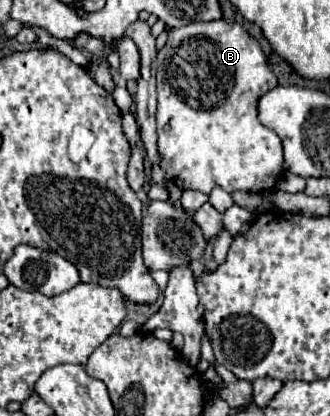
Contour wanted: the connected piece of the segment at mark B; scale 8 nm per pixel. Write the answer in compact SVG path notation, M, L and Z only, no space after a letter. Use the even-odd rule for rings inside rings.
M220 19L220 21L190 23L190 25L180 27L180 29L170 29L166 45L158 51L158 113L156 113L156 119L158 119L158 149L160 149L160 155L162 155L162 169L166 171L166 177L172 183L176 183L182 191L196 189L196 191L202 191L206 195L214 187L222 187L228 193L234 193L234 191L270 193L278 185L278 179L282 179L284 153L282 153L280 137L272 129L266 129L258 121L258 101L260 101L262 93L268 93L274 87L278 87L278 79L272 73L272 69L268 67L268 59L266 59L266 55L260 47L260 43L254 37L250 37L250 33L240 23L228 23L228 21Z

